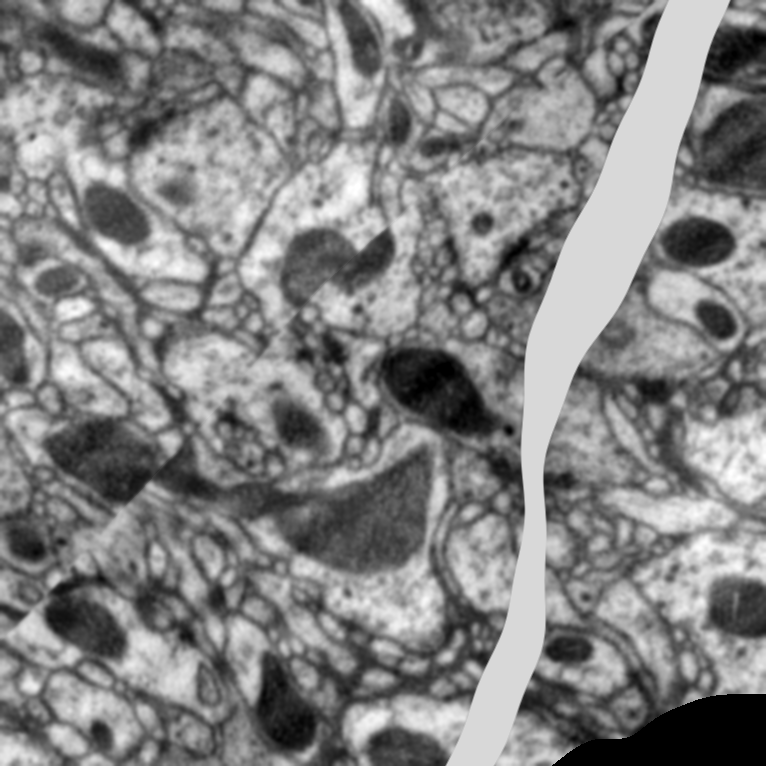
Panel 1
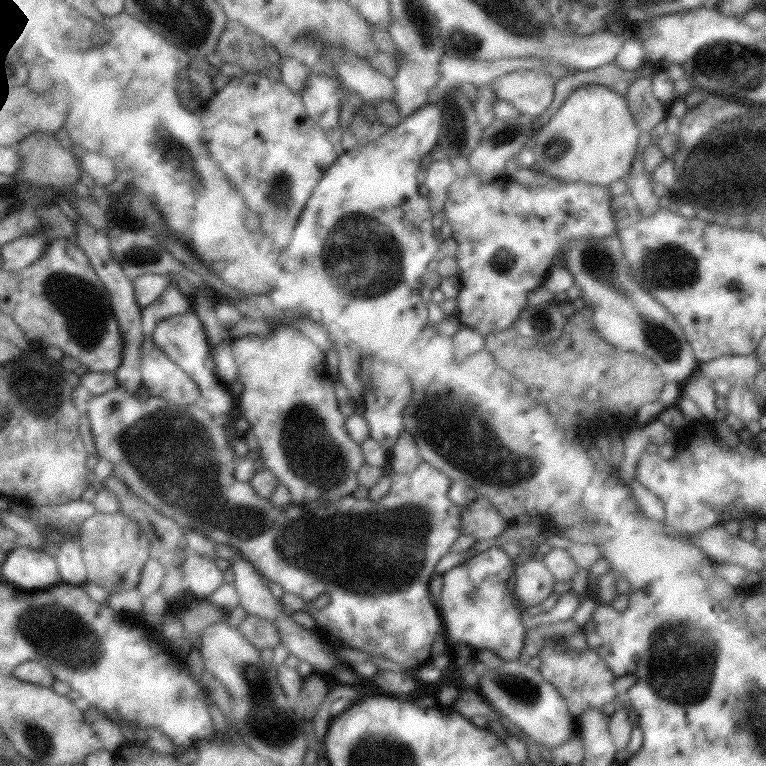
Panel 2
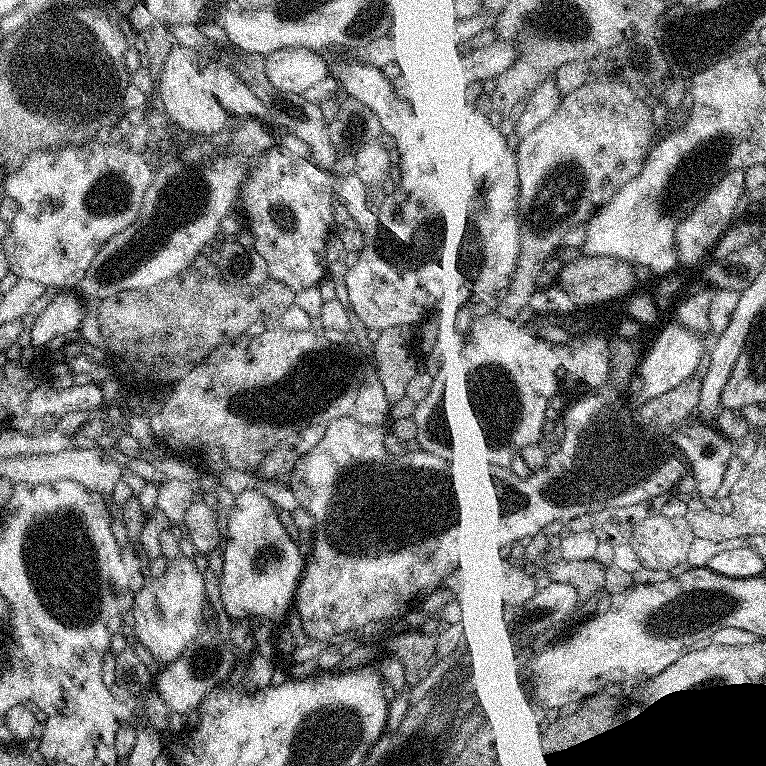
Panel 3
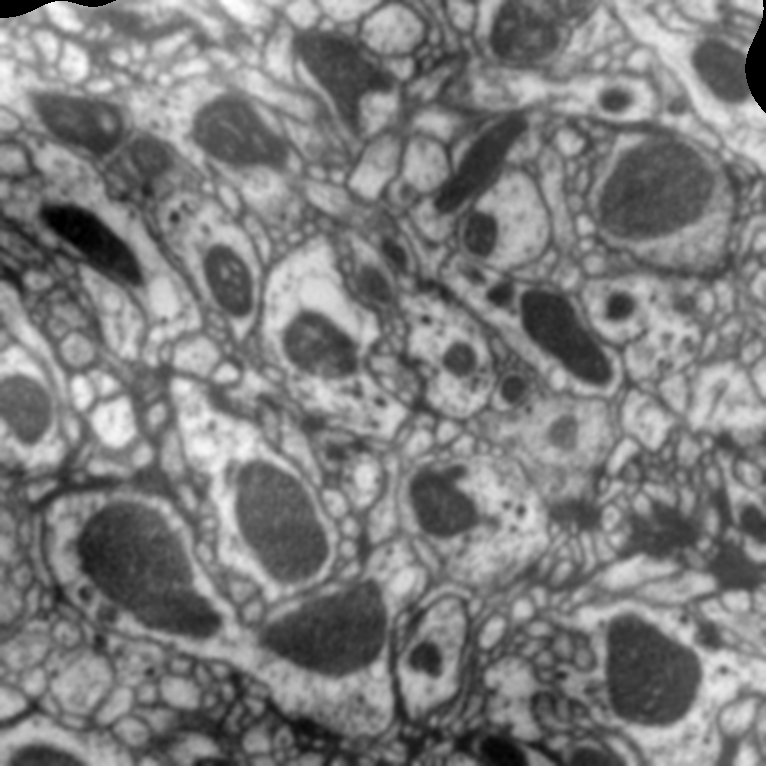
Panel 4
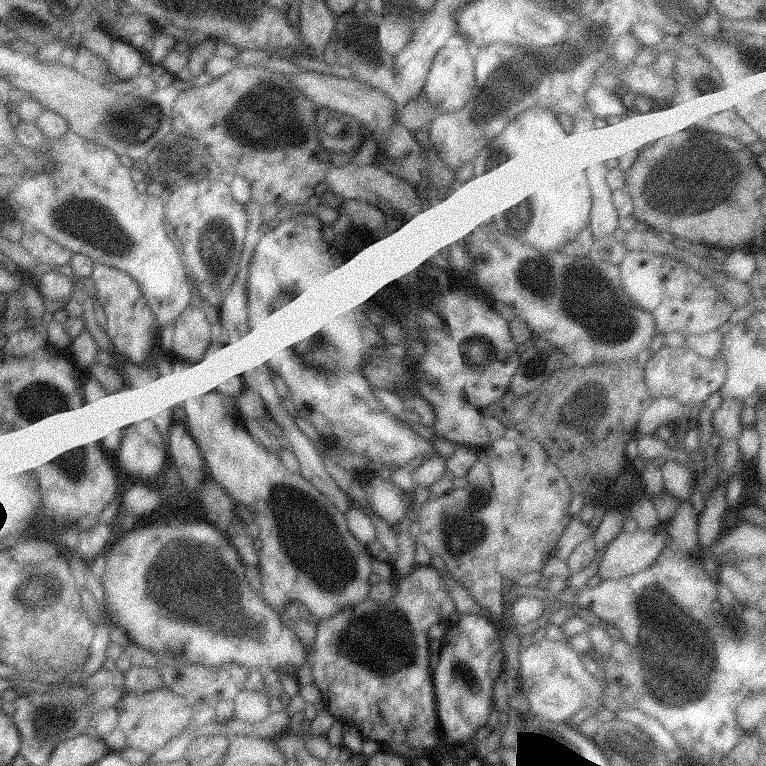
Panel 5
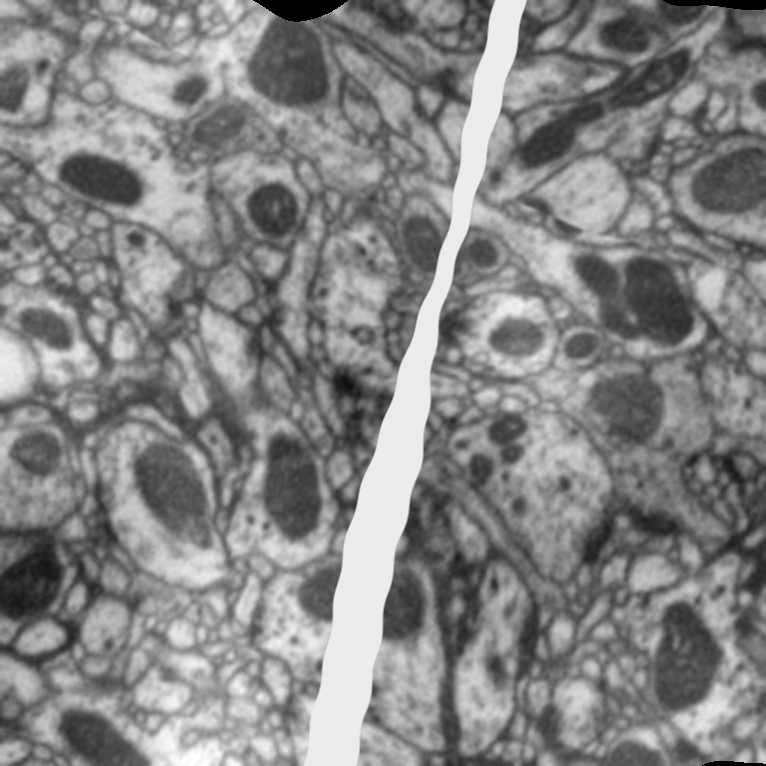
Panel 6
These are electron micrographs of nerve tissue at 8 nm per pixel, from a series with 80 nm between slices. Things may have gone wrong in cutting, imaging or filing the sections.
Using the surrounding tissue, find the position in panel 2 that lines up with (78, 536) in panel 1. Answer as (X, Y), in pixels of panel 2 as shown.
(110, 526)

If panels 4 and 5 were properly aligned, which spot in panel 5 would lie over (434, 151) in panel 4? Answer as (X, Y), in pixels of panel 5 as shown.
(459, 67)

